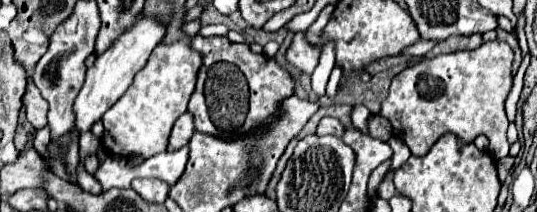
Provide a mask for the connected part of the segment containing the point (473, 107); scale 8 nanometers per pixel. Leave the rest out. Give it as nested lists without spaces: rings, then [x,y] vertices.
[[[485,42],[477,50],[465,50],[465,52],[453,52],[453,54],[441,54],[437,58],[423,58],[421,62],[407,66],[401,74],[397,74],[391,82],[389,96],[381,104],[381,116],[389,118],[395,136],[401,138],[413,154],[427,154],[431,146],[443,136],[445,132],[455,132],[461,140],[473,142],[475,136],[485,134],[489,138],[489,154],[495,158],[503,158],[509,154],[509,142],[507,142],[507,114],[505,114],[505,100],[513,88],[513,50],[507,42]]]

